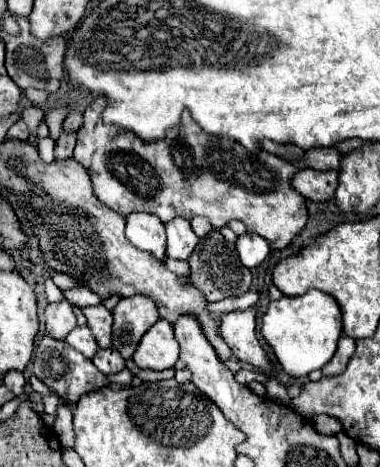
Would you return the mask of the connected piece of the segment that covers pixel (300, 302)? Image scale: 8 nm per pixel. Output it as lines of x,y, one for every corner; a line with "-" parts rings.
312,289
298,297
282,297
268,305
268,311
262,317
262,337
272,347
282,369
292,377
306,377
314,369
322,369
334,355
336,343
342,335
342,319
340,319
338,303
318,291

